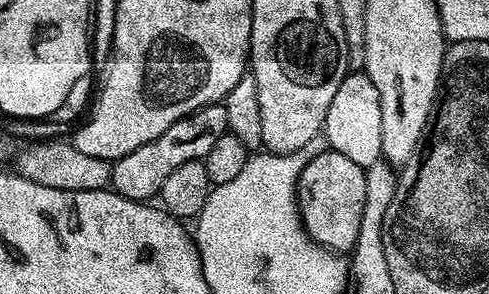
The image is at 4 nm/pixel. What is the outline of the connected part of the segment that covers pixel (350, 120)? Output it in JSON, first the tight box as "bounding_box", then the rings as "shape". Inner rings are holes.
{"bounding_box":[323,71,381,170],"shape":[[[352,71],[337,86],[337,94],[329,102],[323,132],[330,151],[345,154],[349,162],[357,162],[364,170],[381,159],[381,102],[377,98],[377,86],[373,86],[366,71]]]}

